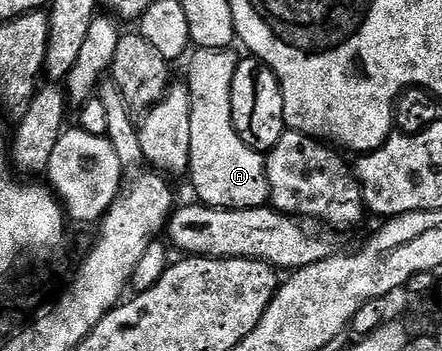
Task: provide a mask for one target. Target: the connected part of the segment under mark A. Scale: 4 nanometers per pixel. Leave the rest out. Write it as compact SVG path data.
M195 49L189 55L190 99L192 100L192 156L188 181L198 193L197 201L203 206L215 206L221 210L243 210L267 205L270 197L270 185L266 179L266 159L259 151L248 148L232 124L232 76L240 61L237 49L200 50Z

